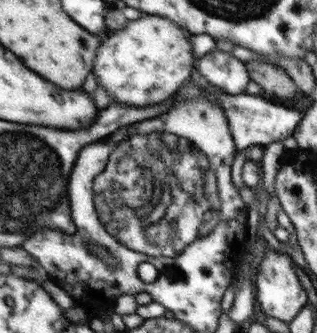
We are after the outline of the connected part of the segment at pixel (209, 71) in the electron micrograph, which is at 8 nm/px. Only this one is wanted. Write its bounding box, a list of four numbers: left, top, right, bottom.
[196,49,250,95]

